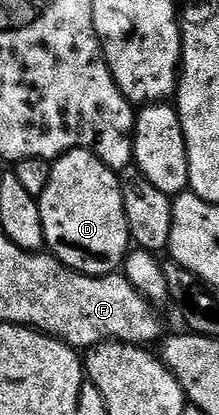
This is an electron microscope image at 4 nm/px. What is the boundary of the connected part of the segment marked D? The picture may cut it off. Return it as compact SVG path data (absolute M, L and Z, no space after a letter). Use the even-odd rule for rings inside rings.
M72 150L52 162L50 184L38 199L45 247L80 274L114 274L130 253L120 176L90 150Z

